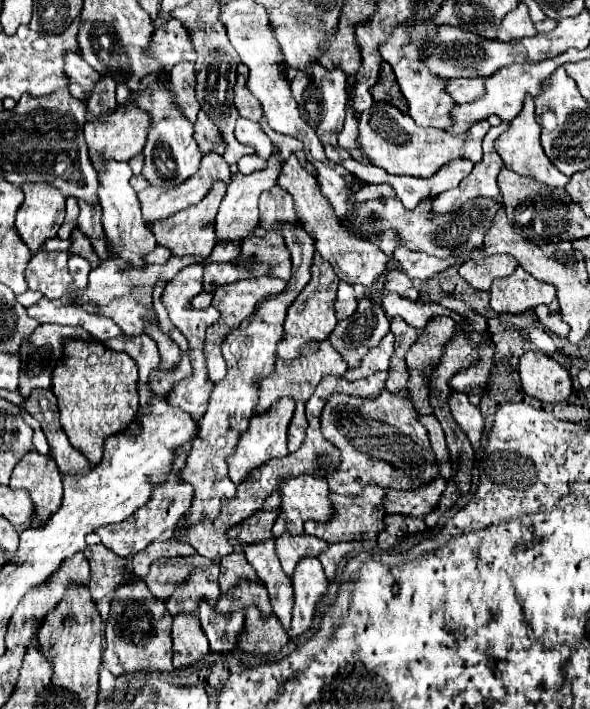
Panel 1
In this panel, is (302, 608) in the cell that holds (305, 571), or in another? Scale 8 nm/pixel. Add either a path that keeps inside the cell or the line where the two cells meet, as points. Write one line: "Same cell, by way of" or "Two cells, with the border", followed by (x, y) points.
Same cell, by way of (312, 599)

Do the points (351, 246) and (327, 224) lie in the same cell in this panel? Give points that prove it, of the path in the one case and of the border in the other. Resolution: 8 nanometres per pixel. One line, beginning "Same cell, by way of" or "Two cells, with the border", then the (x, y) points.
Same cell, by way of (336, 235)

